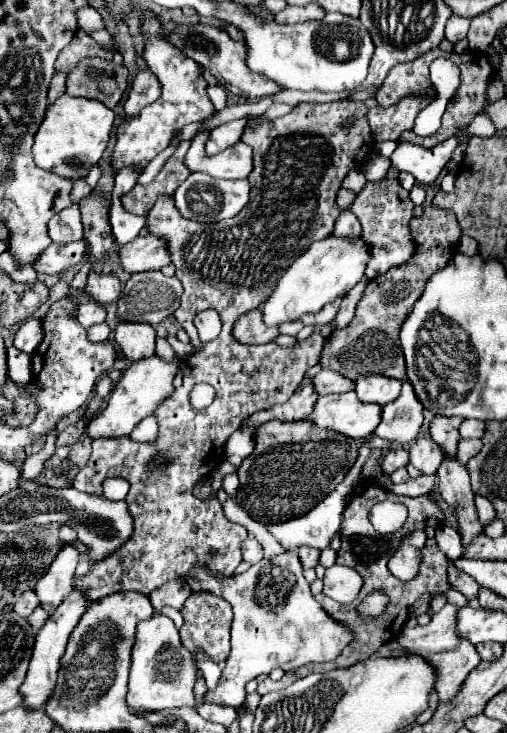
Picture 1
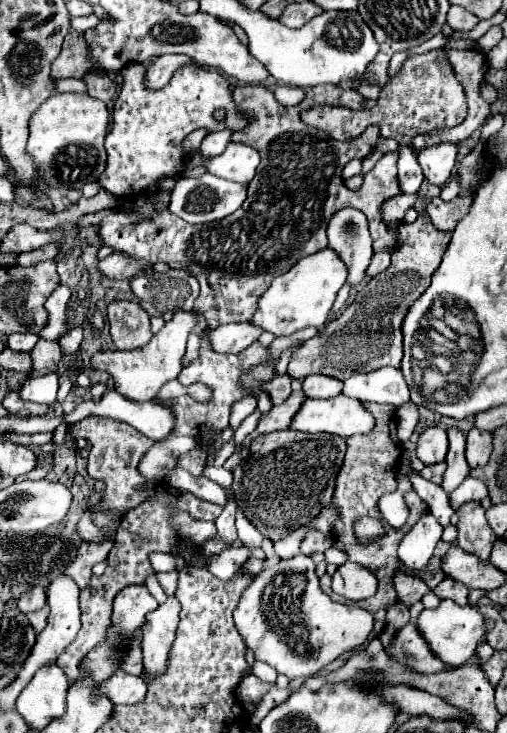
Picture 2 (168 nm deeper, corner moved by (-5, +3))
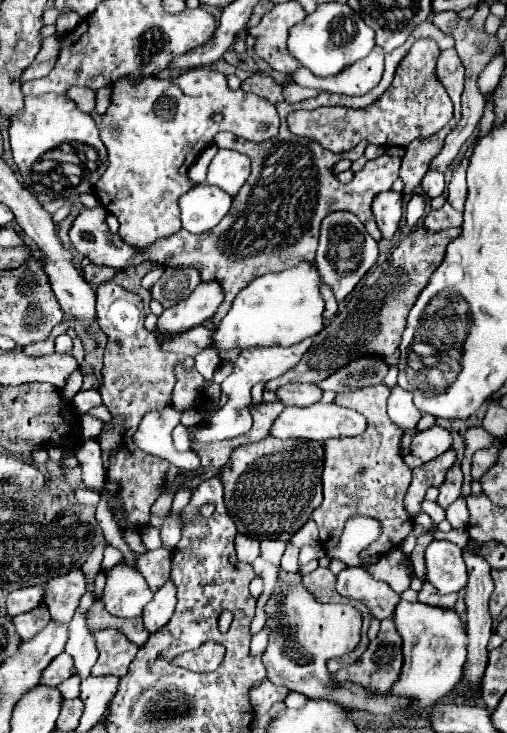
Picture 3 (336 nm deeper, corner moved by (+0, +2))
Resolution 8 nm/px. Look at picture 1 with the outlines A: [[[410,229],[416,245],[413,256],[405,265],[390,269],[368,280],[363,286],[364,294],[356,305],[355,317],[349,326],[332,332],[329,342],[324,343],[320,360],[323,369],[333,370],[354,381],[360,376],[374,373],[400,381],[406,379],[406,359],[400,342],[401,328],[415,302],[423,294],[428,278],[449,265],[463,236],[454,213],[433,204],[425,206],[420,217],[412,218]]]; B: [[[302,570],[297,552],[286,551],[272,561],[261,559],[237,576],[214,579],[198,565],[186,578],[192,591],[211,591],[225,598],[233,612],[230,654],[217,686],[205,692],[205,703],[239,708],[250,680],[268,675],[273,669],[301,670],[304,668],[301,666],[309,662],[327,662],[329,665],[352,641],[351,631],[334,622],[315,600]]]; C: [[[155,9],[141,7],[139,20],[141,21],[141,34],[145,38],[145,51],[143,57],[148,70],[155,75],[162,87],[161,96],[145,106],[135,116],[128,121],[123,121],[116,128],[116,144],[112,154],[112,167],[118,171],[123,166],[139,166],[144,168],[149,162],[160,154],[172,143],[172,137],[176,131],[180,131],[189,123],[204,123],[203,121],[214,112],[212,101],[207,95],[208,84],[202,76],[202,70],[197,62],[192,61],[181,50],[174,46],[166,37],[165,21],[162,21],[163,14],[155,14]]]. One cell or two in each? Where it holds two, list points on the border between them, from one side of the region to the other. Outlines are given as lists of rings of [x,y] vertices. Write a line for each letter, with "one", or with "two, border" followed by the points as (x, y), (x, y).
A: one
B: one
C: one

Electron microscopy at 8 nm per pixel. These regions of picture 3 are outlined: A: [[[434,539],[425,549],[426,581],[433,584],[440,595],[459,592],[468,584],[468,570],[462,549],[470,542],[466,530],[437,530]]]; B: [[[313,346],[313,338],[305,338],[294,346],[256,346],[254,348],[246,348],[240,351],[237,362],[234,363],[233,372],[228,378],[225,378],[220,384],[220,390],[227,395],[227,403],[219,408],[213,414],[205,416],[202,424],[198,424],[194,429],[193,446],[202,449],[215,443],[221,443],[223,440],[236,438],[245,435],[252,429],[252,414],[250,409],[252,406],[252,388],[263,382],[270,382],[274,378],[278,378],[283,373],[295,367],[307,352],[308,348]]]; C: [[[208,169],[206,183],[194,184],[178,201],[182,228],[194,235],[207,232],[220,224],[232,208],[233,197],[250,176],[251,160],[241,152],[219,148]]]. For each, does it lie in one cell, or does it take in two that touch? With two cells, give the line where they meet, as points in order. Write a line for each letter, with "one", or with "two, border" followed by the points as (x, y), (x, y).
A: two, border (434, 539), (445, 539), (462, 548)
B: one
C: two, border (205, 183), (218, 185), (234, 196)

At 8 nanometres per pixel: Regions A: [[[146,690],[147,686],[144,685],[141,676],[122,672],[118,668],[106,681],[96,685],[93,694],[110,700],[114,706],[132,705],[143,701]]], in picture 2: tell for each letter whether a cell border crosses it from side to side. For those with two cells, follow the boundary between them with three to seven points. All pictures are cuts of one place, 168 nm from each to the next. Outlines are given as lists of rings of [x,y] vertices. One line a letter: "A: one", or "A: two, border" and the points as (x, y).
A: one

